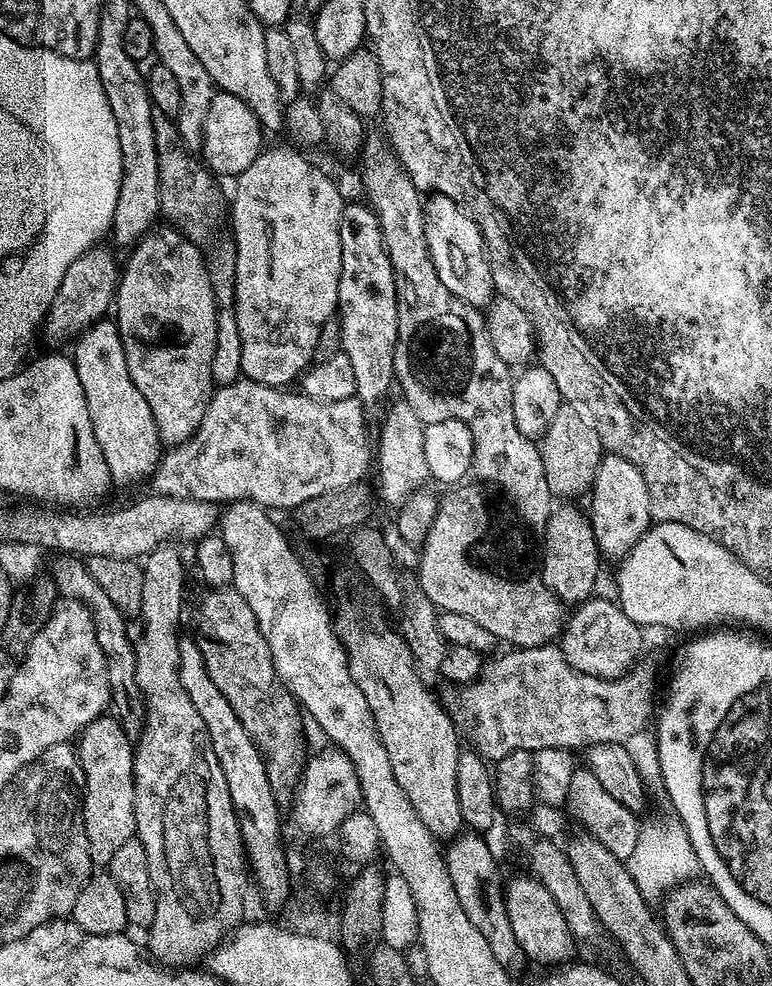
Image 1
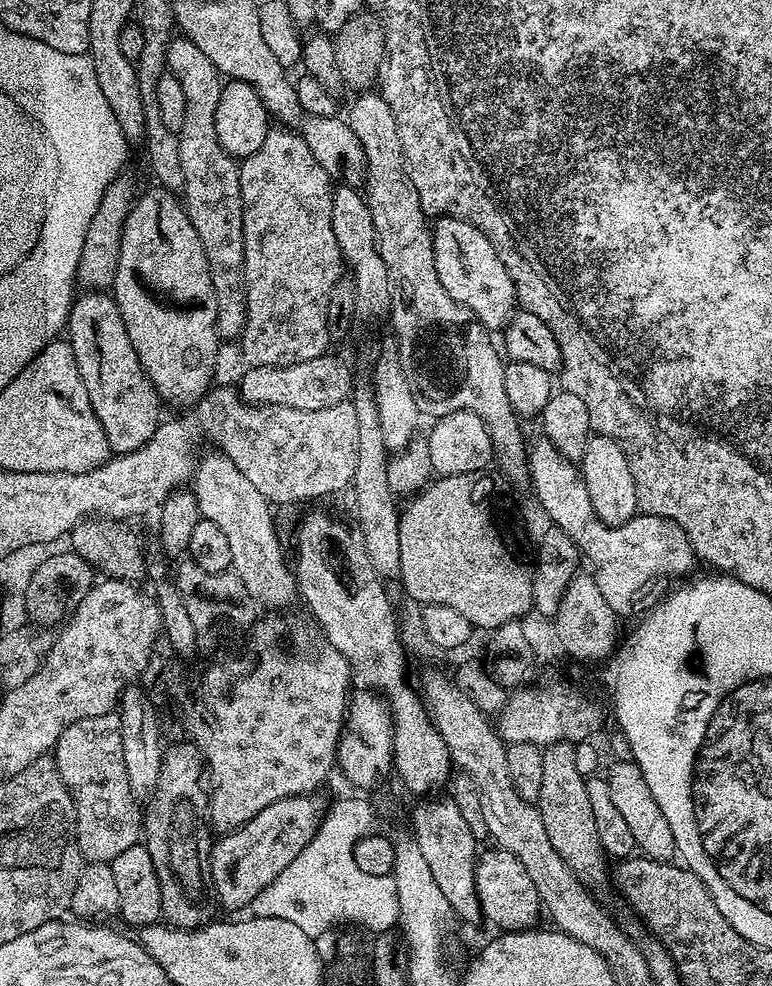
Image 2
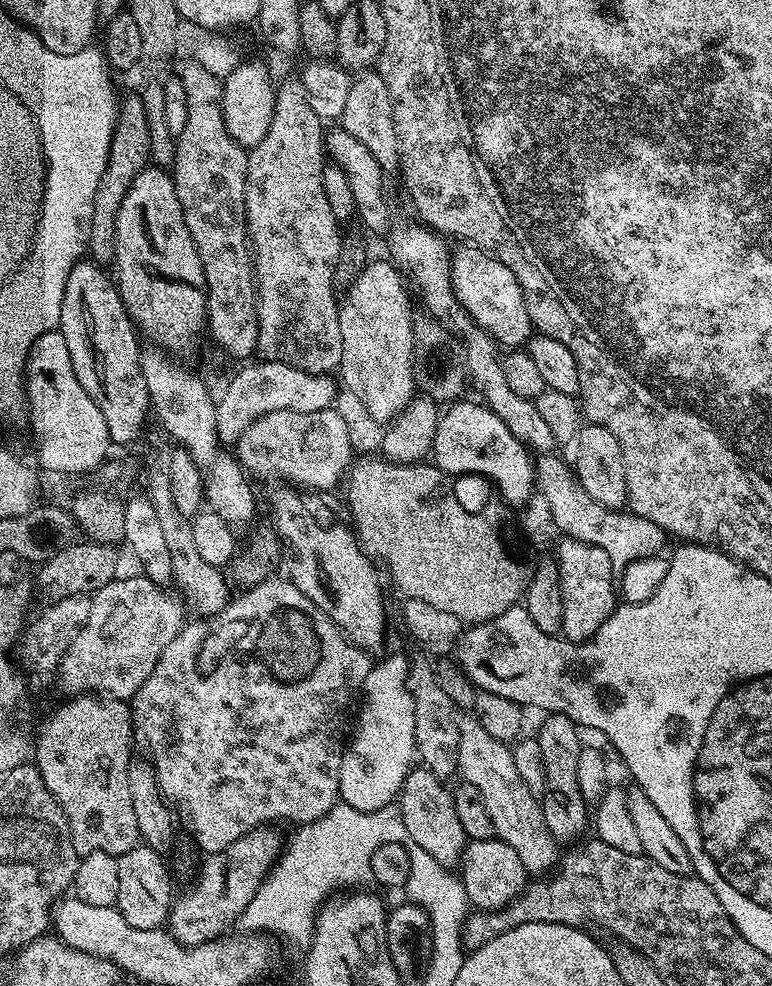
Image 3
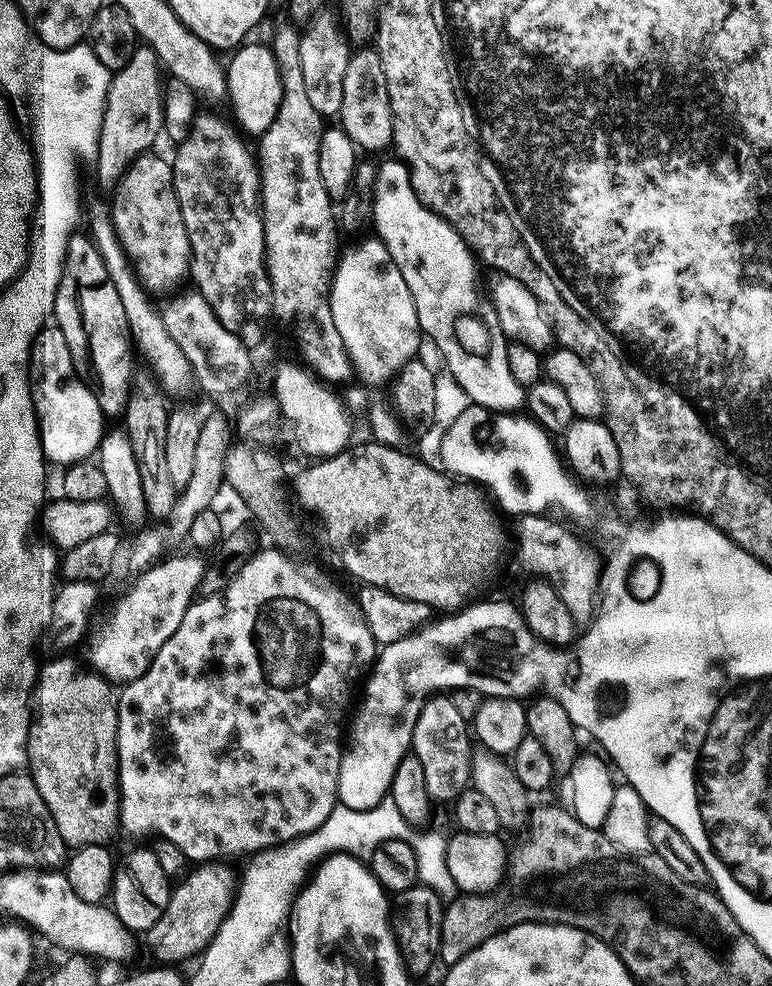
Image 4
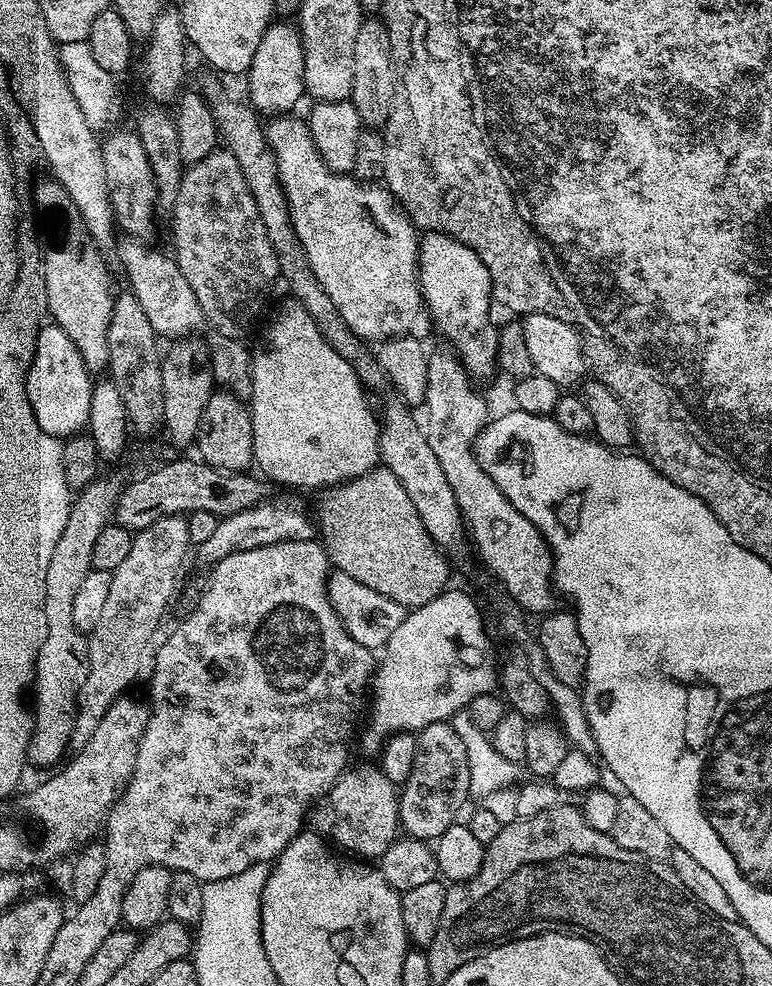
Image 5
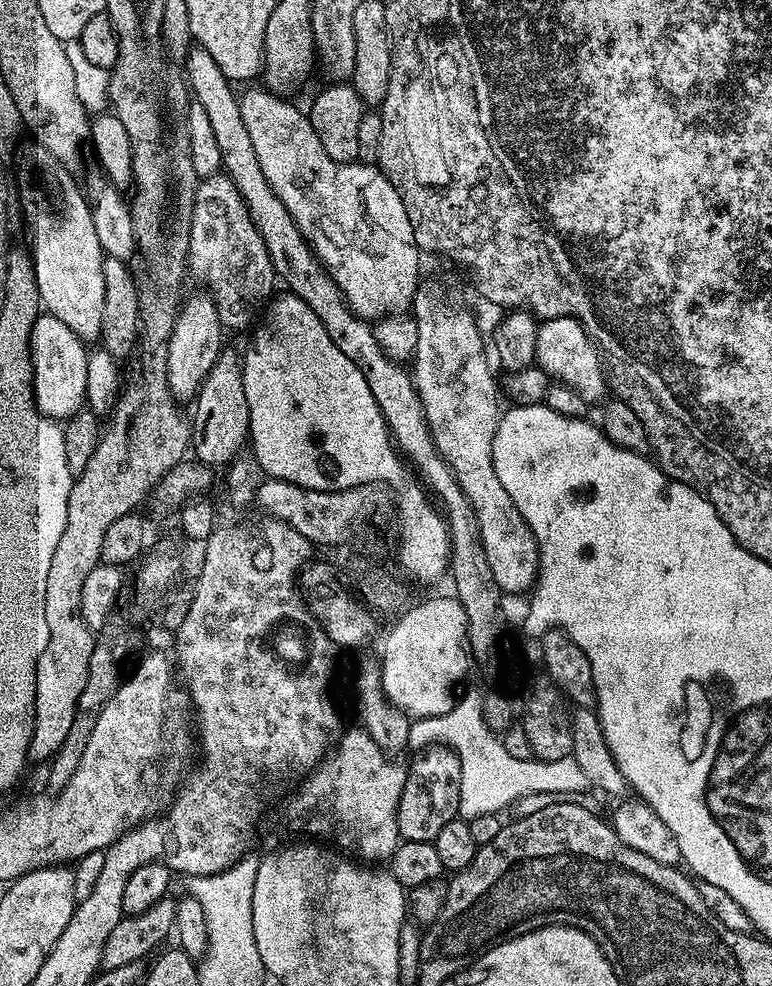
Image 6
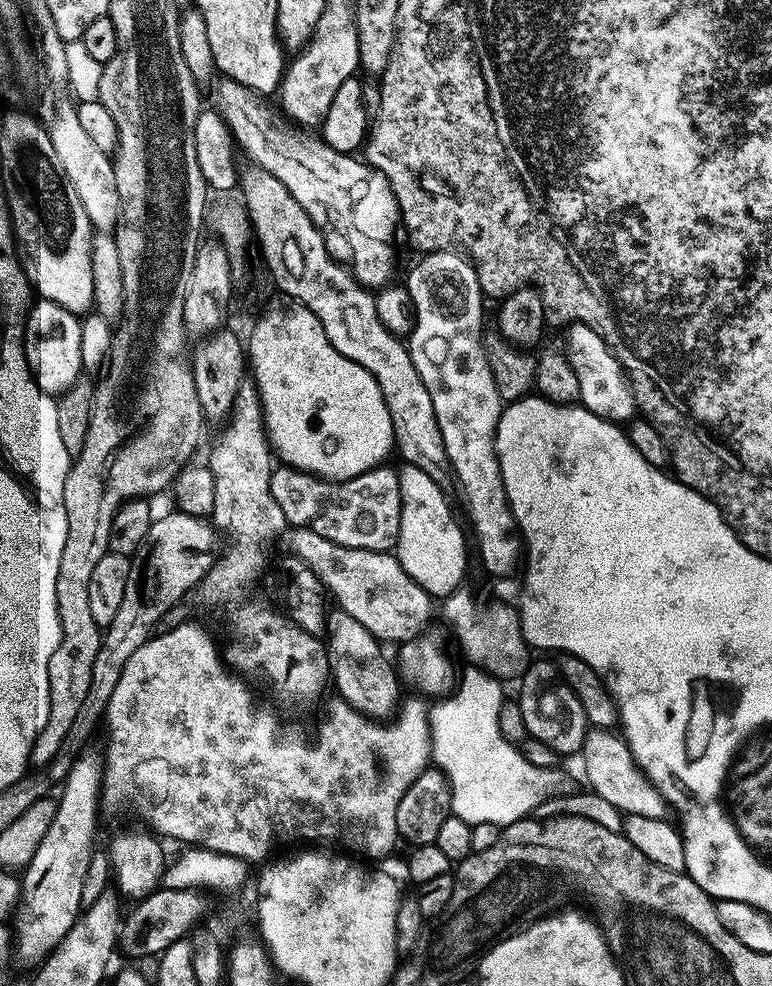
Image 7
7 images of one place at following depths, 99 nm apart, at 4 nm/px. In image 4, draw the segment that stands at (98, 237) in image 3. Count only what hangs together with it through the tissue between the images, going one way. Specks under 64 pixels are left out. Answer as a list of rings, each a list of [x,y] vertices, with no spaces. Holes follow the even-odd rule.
[[[147,46],[137,47],[134,58],[130,58],[122,70],[112,73],[94,161],[96,176],[102,183],[115,185],[132,161],[140,153],[149,151],[156,139],[161,139],[164,130],[165,87],[160,59]]]

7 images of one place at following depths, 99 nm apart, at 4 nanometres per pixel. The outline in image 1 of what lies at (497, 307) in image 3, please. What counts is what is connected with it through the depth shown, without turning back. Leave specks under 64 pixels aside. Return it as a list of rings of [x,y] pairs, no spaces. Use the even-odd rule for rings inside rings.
[[[447,194],[432,196],[423,201],[424,233],[428,239],[428,252],[436,267],[438,278],[458,299],[467,304],[485,305],[491,299],[492,272],[484,250],[484,236],[476,221],[468,215],[465,209],[454,203]]]

